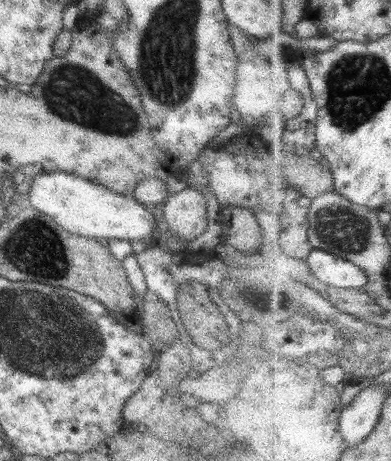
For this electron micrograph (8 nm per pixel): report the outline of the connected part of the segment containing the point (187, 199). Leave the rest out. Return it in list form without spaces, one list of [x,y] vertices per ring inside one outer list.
[[[186,186],[179,192],[170,193],[165,200],[161,214],[168,225],[168,235],[170,237],[178,239],[183,244],[184,242],[192,241],[204,232],[207,225],[207,208],[205,196],[202,192]]]

